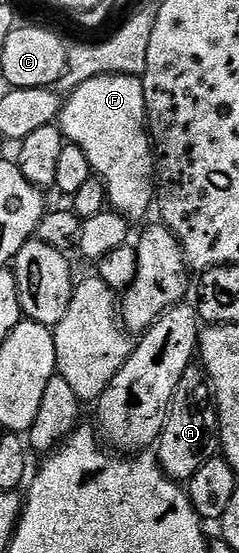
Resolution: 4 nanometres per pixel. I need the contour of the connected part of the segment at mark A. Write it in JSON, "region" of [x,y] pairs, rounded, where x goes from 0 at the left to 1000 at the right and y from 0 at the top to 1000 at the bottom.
{"region":[[[833,660],[774,667],[732,705],[715,736],[699,741],[699,759],[657,796],[665,846],[711,866],[778,870],[858,841],[858,834],[904,828],[916,805],[916,747],[887,727],[883,694]]]}

